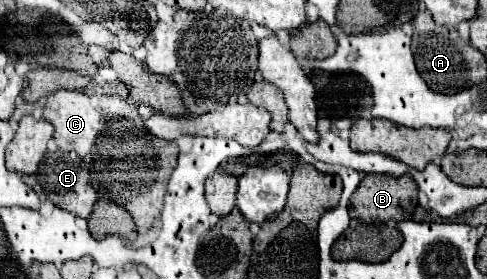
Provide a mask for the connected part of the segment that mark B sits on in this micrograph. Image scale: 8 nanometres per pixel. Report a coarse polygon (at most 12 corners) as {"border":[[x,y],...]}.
{"border":[[371,174],[351,196],[361,222],[411,218],[411,176]]}

